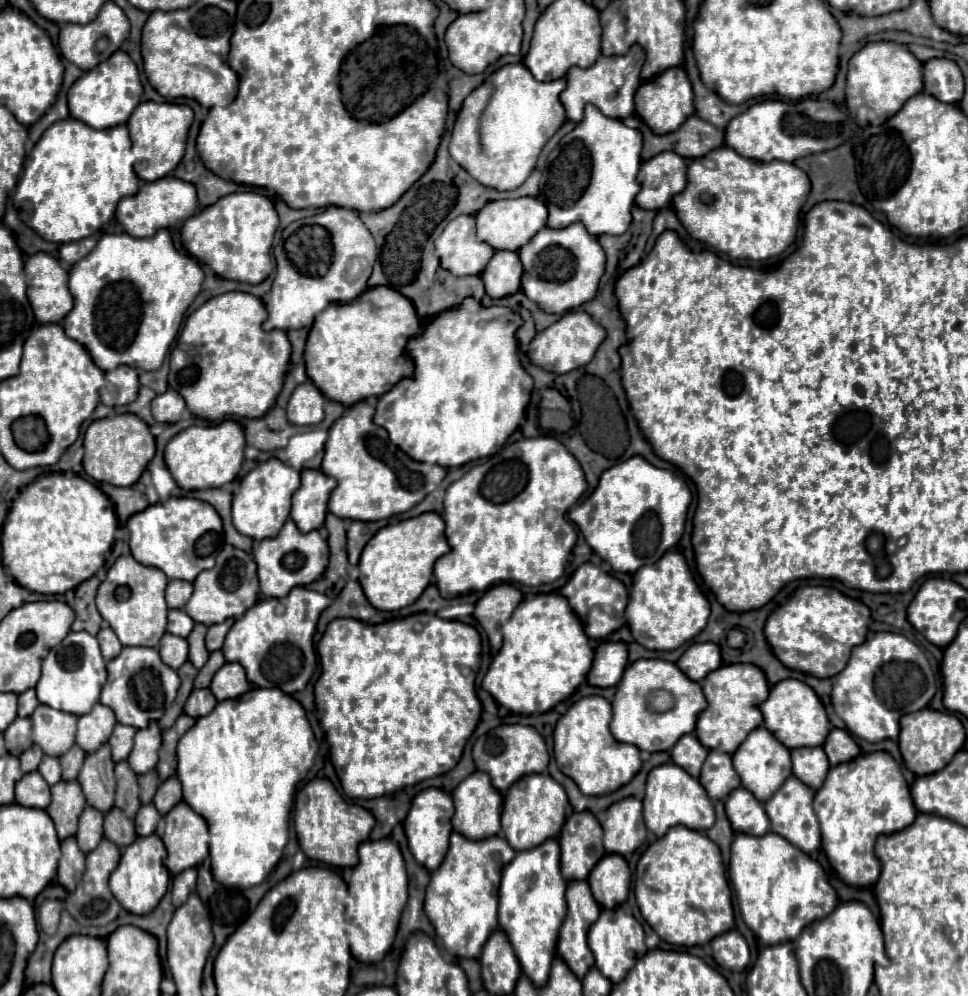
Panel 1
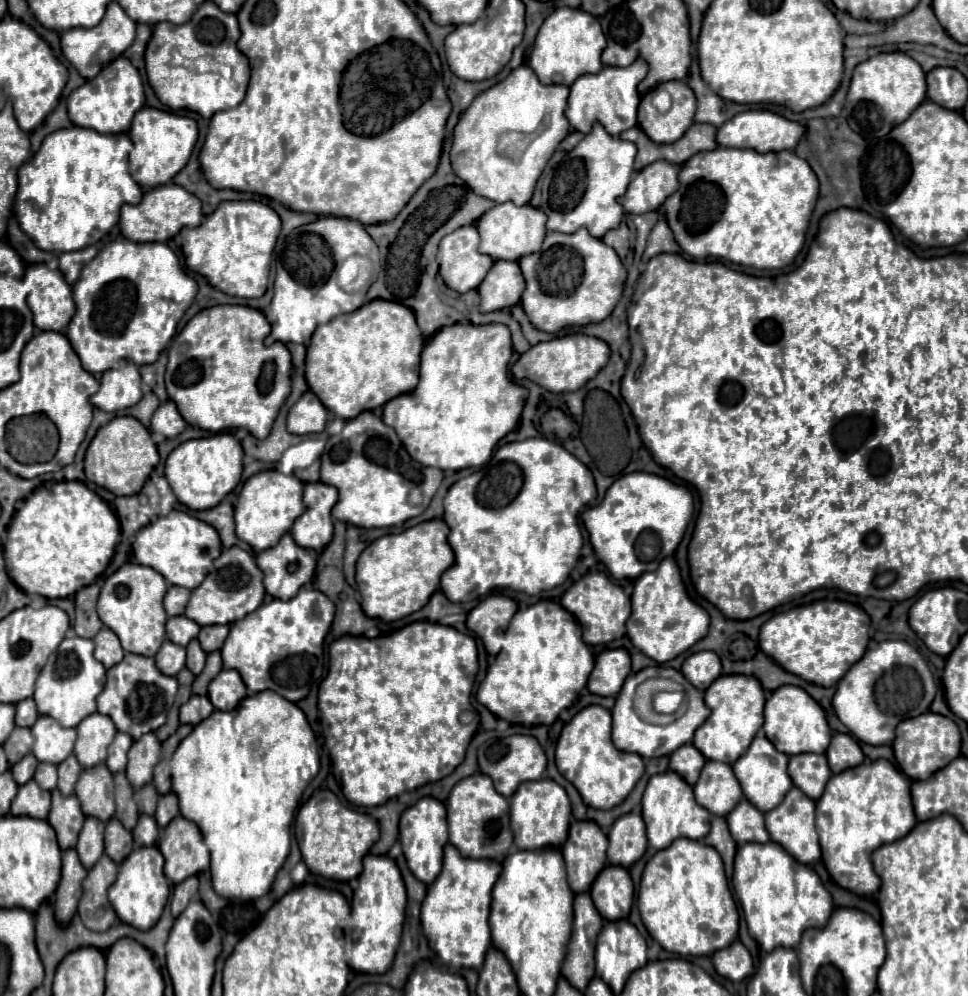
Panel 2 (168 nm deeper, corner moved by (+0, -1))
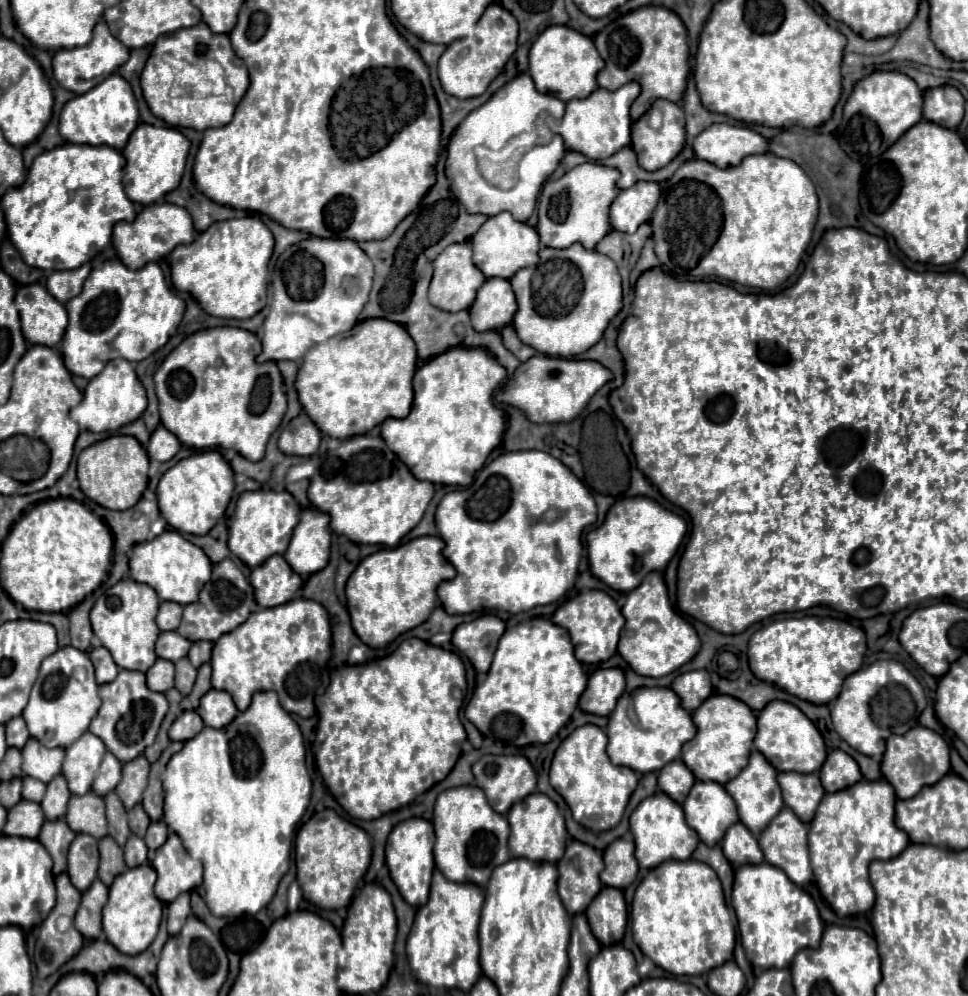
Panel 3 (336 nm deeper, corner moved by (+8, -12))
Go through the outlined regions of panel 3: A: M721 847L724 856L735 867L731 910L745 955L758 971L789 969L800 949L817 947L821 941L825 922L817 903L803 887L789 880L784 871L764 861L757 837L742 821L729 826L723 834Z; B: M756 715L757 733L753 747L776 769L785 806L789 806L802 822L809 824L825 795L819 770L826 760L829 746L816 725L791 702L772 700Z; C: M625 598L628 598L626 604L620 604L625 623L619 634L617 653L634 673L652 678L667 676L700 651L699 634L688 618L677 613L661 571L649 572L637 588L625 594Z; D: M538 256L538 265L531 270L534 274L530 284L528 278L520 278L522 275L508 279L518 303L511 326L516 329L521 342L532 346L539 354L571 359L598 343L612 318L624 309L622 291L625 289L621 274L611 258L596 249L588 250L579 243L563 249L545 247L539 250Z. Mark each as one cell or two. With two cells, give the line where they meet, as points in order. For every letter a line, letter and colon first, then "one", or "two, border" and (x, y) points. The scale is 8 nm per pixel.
A: two, border (763, 861), (741, 862), (735, 867)
B: two, border (777, 773), (779, 771), (800, 771), (802, 773), (815, 771), (818, 773)
C: one
D: one

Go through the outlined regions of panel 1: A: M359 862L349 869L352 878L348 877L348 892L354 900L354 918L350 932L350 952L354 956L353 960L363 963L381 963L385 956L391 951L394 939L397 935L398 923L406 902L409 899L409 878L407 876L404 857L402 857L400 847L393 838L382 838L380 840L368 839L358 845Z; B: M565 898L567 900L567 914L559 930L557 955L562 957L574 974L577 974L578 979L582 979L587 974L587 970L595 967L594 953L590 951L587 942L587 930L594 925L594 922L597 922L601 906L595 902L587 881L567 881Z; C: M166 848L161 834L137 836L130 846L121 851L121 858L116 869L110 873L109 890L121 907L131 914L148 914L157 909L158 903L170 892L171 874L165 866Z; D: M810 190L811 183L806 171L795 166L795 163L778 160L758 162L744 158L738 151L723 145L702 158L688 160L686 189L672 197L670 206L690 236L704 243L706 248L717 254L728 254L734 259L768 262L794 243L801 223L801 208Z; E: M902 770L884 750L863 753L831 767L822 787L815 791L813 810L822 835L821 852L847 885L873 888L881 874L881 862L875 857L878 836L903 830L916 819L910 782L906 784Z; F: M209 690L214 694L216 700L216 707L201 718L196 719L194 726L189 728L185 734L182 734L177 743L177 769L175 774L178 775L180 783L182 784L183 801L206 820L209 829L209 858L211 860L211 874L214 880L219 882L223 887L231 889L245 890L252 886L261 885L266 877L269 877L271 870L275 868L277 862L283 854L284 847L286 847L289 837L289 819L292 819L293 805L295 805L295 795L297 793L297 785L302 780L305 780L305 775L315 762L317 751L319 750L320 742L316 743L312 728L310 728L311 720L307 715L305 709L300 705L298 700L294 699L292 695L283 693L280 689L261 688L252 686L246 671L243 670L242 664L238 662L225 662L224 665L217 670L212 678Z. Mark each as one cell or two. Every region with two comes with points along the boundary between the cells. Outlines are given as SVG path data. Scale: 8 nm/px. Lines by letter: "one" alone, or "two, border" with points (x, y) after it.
A: one
B: one
C: one
D: one
E: one
F: two, border (252, 686), (238, 697), (221, 699), (219, 701)

